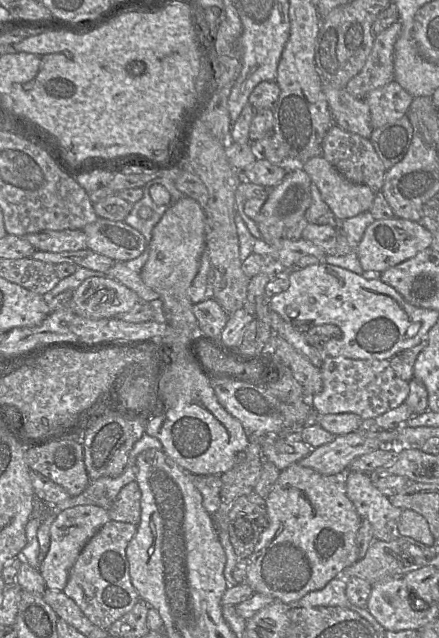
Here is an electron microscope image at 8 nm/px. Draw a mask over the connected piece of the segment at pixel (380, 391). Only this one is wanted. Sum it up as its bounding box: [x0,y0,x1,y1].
[309,356,409,422]

